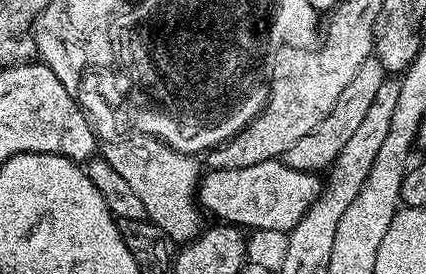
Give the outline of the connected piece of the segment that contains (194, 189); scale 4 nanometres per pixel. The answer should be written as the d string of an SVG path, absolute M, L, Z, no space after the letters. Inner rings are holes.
M142 134L137 142L129 142L129 146L121 146L121 150L105 146L103 154L104 165L123 176L143 200L146 219L157 225L174 244L190 242L201 233L203 214L195 199L199 194L203 166L192 153L177 151L158 138Z

